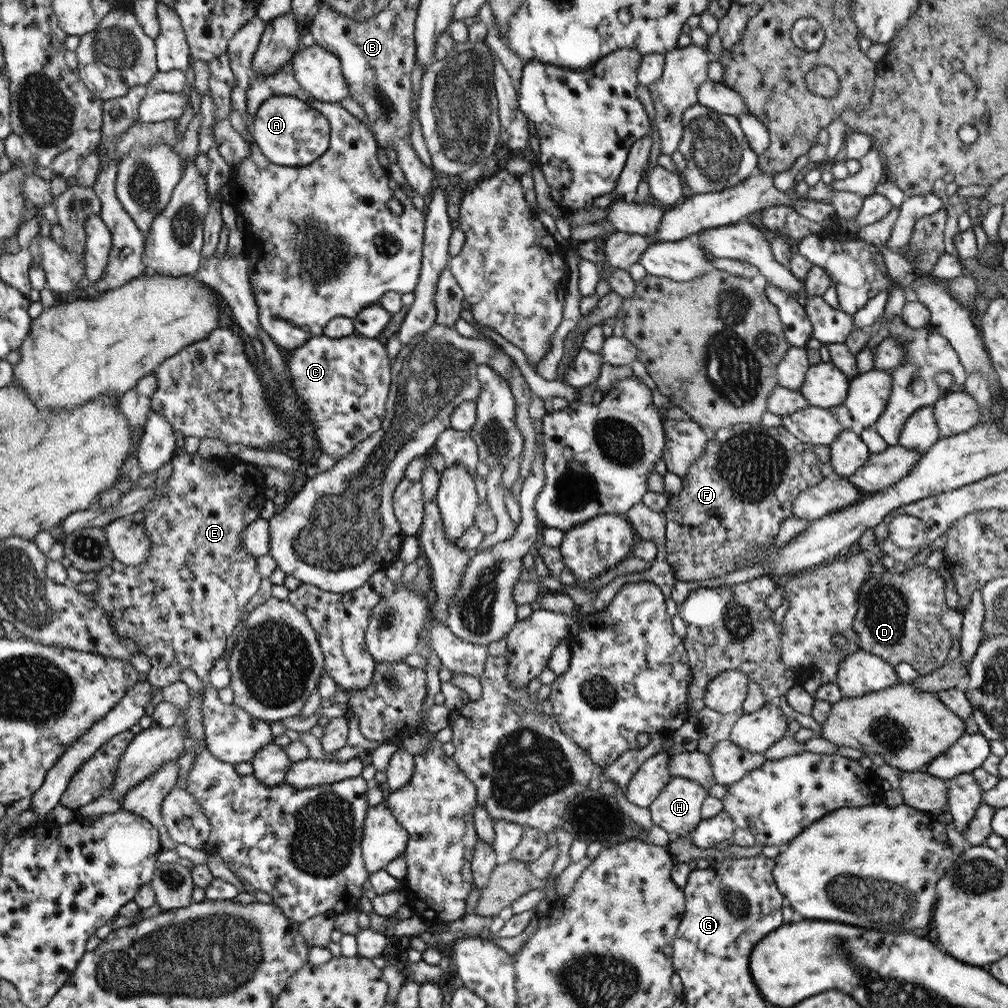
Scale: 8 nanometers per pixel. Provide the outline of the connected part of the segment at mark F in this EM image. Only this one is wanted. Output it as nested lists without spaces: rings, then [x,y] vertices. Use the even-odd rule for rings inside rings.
[[[760,423],[755,424],[738,424],[730,428],[724,428],[717,432],[716,437],[709,440],[708,447],[703,455],[690,466],[688,472],[682,477],[682,490],[675,495],[669,497],[669,504],[666,510],[663,511],[667,519],[667,540],[664,544],[666,549],[666,560],[670,565],[674,565],[675,580],[692,581],[692,580],[706,580],[708,578],[715,578],[724,576],[734,571],[736,563],[740,563],[740,557],[754,551],[756,547],[762,547],[768,543],[774,542],[774,539],[780,531],[783,521],[792,517],[792,503],[794,499],[808,489],[808,487],[816,486],[822,482],[824,477],[820,471],[821,461],[813,453],[813,446],[805,444],[798,440],[796,436],[792,435],[784,426],[778,428],[767,428]]]

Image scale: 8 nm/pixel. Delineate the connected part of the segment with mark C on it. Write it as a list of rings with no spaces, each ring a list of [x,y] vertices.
[[[324,333],[310,338],[304,346],[290,350],[287,361],[289,373],[294,379],[298,402],[304,405],[304,414],[310,417],[316,427],[318,441],[323,453],[338,462],[345,458],[362,440],[369,439],[381,428],[385,416],[385,405],[391,388],[391,362],[388,350],[377,338],[366,338],[358,334],[332,338]]]

